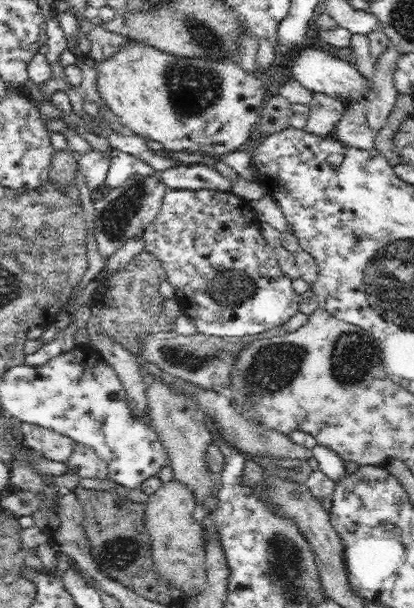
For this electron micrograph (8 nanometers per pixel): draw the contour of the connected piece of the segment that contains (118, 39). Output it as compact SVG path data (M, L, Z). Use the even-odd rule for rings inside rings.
M88 20L79 25L79 27L85 29L84 33L90 40L89 56L95 59L96 62L101 63L109 59L114 53L127 45L128 37L126 35L104 30L102 26L96 26Z

